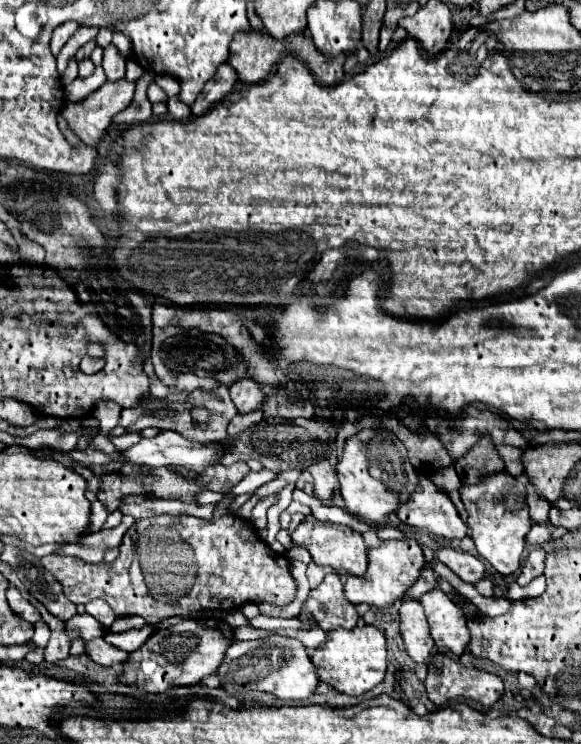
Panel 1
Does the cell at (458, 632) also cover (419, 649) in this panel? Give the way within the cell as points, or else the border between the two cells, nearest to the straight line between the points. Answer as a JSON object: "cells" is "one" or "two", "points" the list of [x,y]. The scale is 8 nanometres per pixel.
{"cells":"two","points":[[420,600],[420,603],[424,606],[425,616],[428,618],[430,633],[432,634],[433,640],[435,641],[435,646],[437,648]]}

